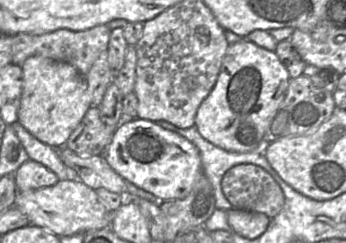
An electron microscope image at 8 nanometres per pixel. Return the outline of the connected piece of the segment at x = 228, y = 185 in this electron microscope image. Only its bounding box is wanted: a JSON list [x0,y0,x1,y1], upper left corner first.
[222,164,284,219]

